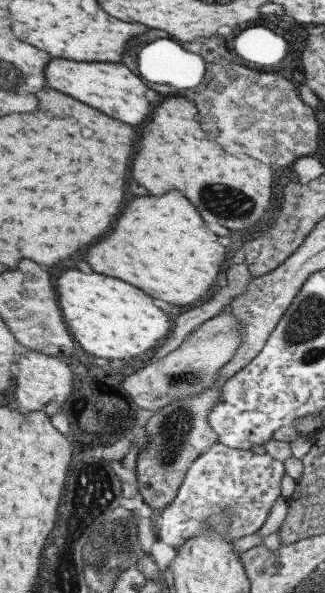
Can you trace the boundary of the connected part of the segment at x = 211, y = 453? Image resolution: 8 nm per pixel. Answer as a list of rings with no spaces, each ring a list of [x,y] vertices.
[[[216,442],[196,457],[188,467],[176,499],[154,518],[159,539],[180,548],[189,538],[217,532],[228,540],[255,534],[260,529],[280,493],[285,470],[271,454],[230,448]]]

